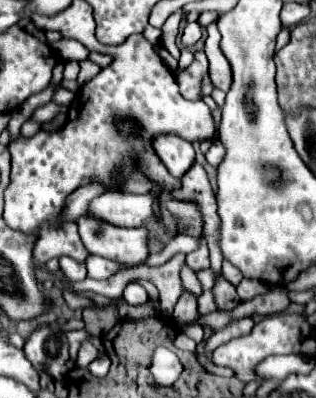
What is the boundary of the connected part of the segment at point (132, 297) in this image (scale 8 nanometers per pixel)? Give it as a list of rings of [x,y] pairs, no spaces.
[[[130,281],[126,287],[124,287],[124,293],[122,293],[122,299],[130,305],[142,305],[142,303],[148,303],[150,297],[146,293],[146,289],[134,281]]]

